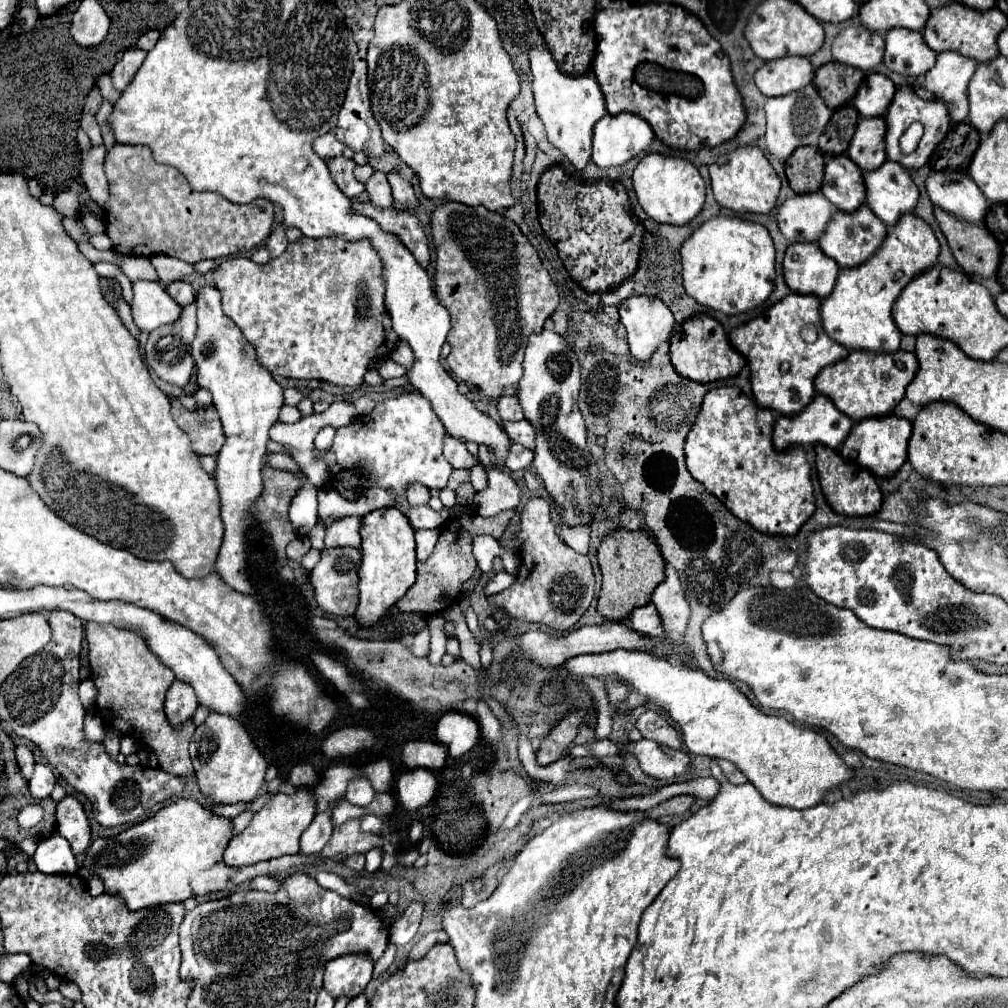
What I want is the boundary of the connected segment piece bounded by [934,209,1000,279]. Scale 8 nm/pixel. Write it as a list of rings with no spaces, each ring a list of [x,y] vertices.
[[[934,209],[934,215],[960,269],[968,275],[976,273],[984,279],[992,277],[1000,263],[1000,245],[988,233],[988,229],[984,225],[958,221],[942,209]]]

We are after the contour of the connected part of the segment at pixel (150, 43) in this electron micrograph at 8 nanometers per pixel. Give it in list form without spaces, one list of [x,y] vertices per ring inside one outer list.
[[[146,31],[140,39],[138,39],[138,43],[136,43],[136,49],[142,49],[142,51],[150,51],[154,45],[156,45],[156,41],[158,41],[158,37],[160,37],[160,33],[158,31]]]

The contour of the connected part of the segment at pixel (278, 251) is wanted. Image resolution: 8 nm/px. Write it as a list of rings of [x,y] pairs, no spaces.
[[[278,225],[278,227],[272,231],[272,235],[268,237],[268,241],[266,241],[266,249],[268,249],[268,253],[270,253],[270,261],[276,259],[278,255],[282,255],[284,249],[286,249],[286,245],[288,245],[288,241],[286,241],[286,235],[284,235],[284,227]]]

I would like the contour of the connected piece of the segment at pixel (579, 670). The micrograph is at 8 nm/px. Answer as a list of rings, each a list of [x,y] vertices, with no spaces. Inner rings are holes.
[[[610,651],[600,655],[576,655],[570,657],[560,665],[560,673],[568,677],[568,681],[582,683],[586,677],[594,677],[598,681],[606,681],[610,675],[620,677],[628,687],[628,697],[612,707],[612,711],[620,717],[626,717],[630,713],[636,713],[640,709],[646,709],[648,705],[654,705],[670,715],[670,719],[680,727],[684,745],[690,753],[696,755],[708,755],[712,759],[728,759],[734,763],[750,783],[760,791],[760,795],[780,807],[792,807],[792,809],[806,809],[810,805],[816,805],[824,799],[824,793],[828,789],[834,789],[848,781],[852,777],[850,767],[834,753],[830,743],[824,735],[816,733],[814,729],[796,727],[784,717],[766,715],[758,711],[748,697],[728,679],[712,679],[706,673],[698,669],[688,669],[686,665],[670,663],[668,659],[644,653],[644,651]]]

